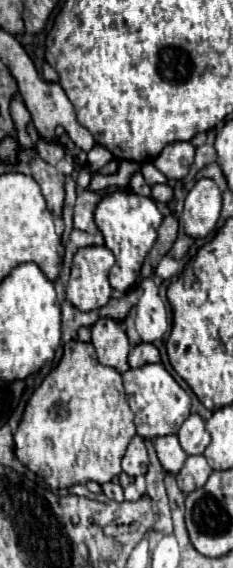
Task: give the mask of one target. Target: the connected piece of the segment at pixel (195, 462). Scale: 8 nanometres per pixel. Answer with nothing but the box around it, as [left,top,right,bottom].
[176,456,212,494]

